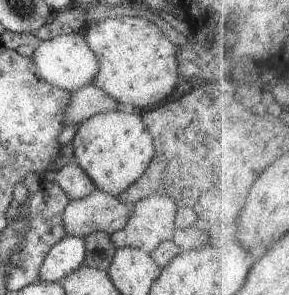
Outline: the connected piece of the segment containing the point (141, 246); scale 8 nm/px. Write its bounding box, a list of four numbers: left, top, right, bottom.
[111,195,176,253]

